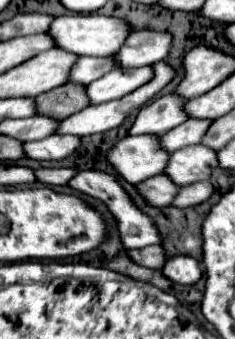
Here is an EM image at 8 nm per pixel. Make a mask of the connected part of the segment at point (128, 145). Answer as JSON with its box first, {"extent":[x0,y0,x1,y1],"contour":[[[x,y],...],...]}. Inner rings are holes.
{"extent":[107,135,171,183],"contour":[[[157,135],[125,137],[117,141],[117,145],[107,153],[115,173],[129,183],[141,183],[153,175],[163,173],[169,157],[171,153],[161,145]]]}

